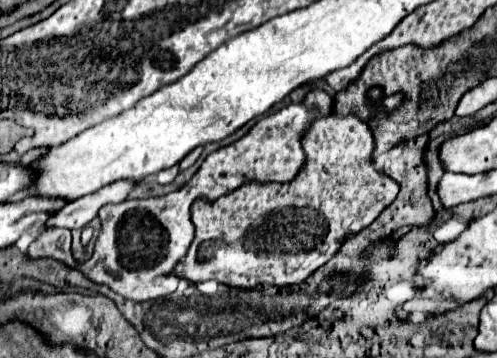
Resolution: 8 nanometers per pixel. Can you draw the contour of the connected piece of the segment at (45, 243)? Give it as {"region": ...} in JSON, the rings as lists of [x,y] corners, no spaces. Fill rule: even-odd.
{"region":[[[49,228],[41,232],[35,242],[27,248],[27,258],[65,258],[65,248],[69,248],[69,230]]]}

